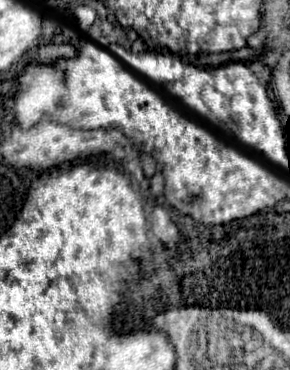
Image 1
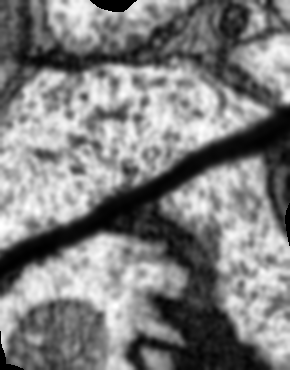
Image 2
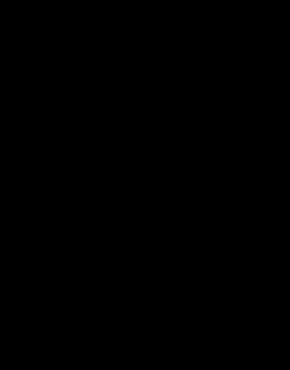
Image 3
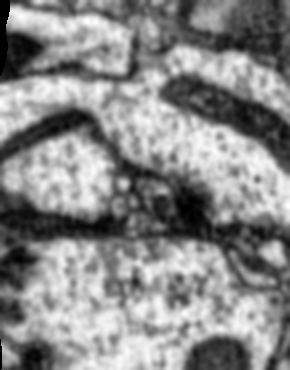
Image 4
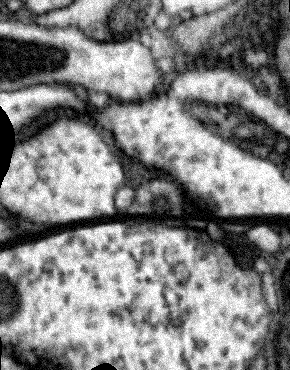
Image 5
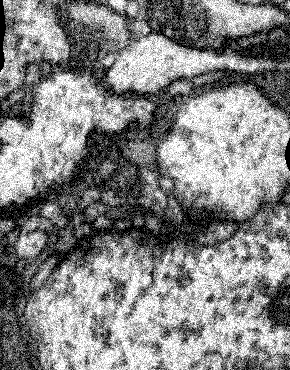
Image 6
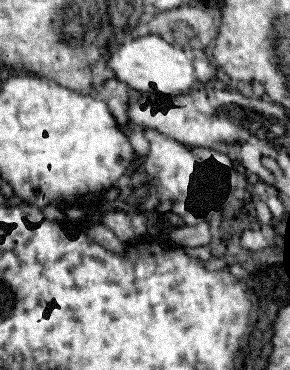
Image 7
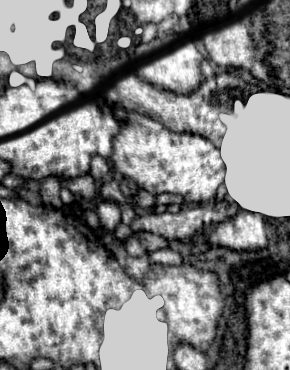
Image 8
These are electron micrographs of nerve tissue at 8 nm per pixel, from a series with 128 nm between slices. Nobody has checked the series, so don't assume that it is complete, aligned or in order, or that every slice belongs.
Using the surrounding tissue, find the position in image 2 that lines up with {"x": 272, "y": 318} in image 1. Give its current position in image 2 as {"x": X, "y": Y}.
{"x": 10, "y": 303}

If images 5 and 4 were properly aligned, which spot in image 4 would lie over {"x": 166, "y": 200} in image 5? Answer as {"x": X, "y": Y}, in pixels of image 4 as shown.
{"x": 164, "y": 190}

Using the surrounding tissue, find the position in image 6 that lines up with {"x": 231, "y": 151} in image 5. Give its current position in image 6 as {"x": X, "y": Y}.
{"x": 59, "y": 133}

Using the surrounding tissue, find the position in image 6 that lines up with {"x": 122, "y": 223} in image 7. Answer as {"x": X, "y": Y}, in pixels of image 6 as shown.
{"x": 166, "y": 228}

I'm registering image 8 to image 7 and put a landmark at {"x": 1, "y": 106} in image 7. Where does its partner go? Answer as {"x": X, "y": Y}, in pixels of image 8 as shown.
{"x": 8, "y": 116}

